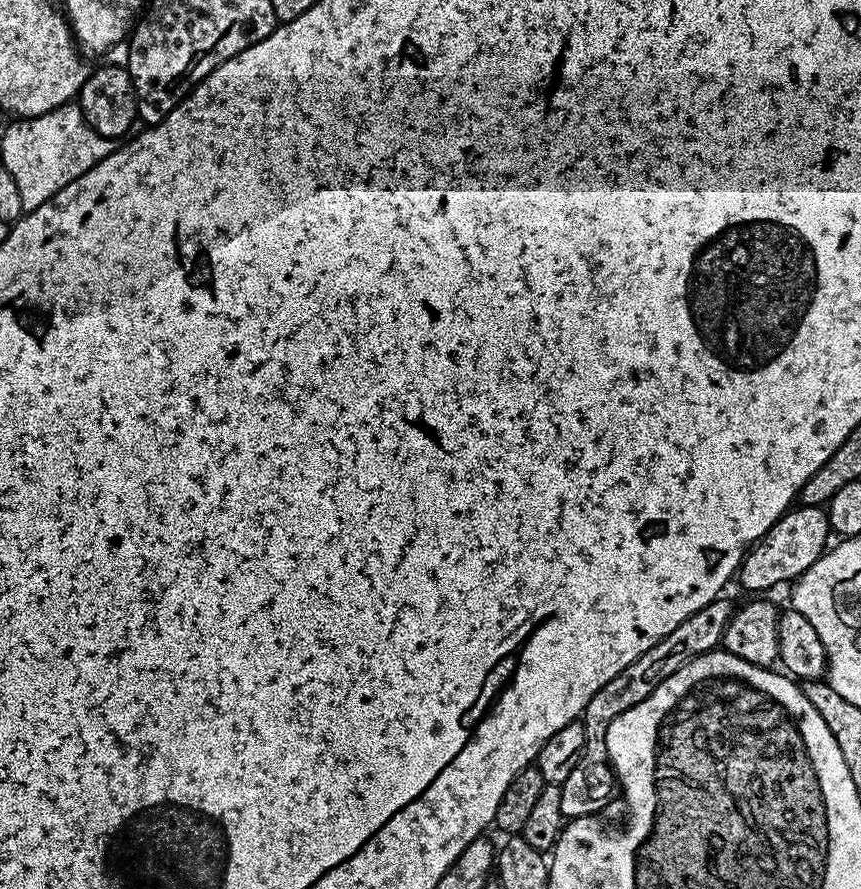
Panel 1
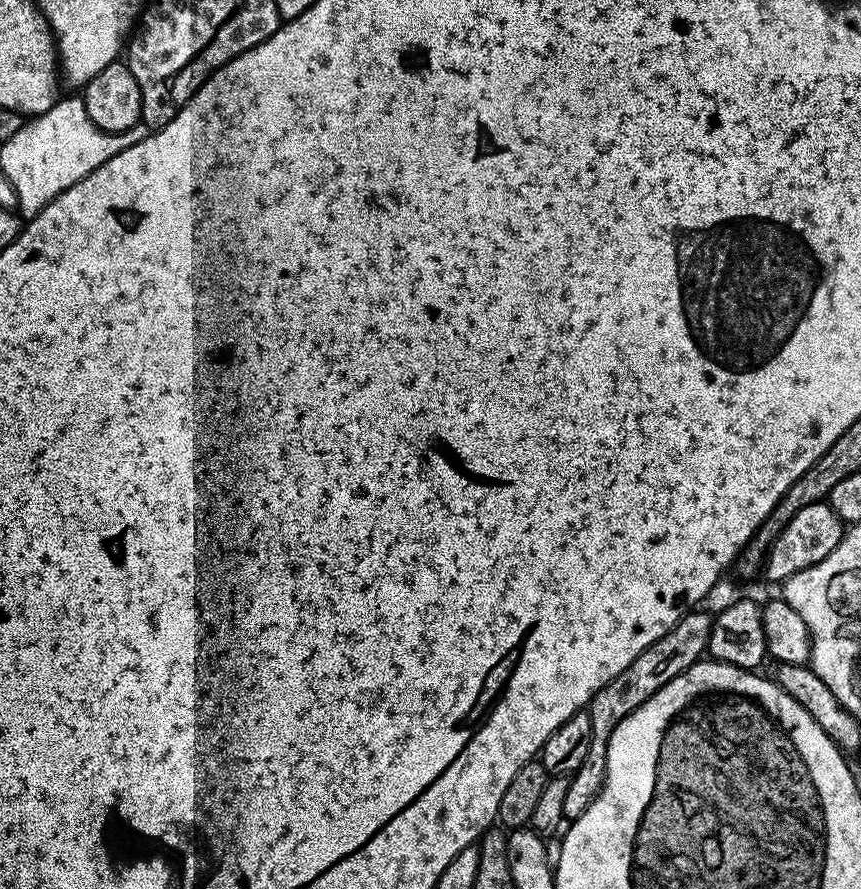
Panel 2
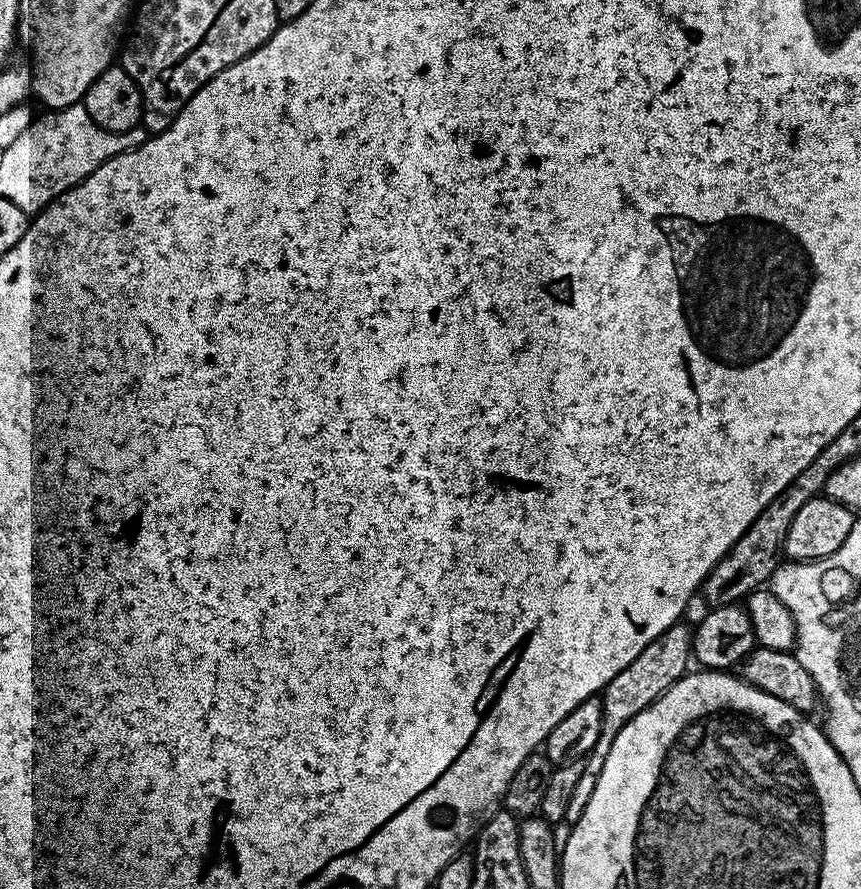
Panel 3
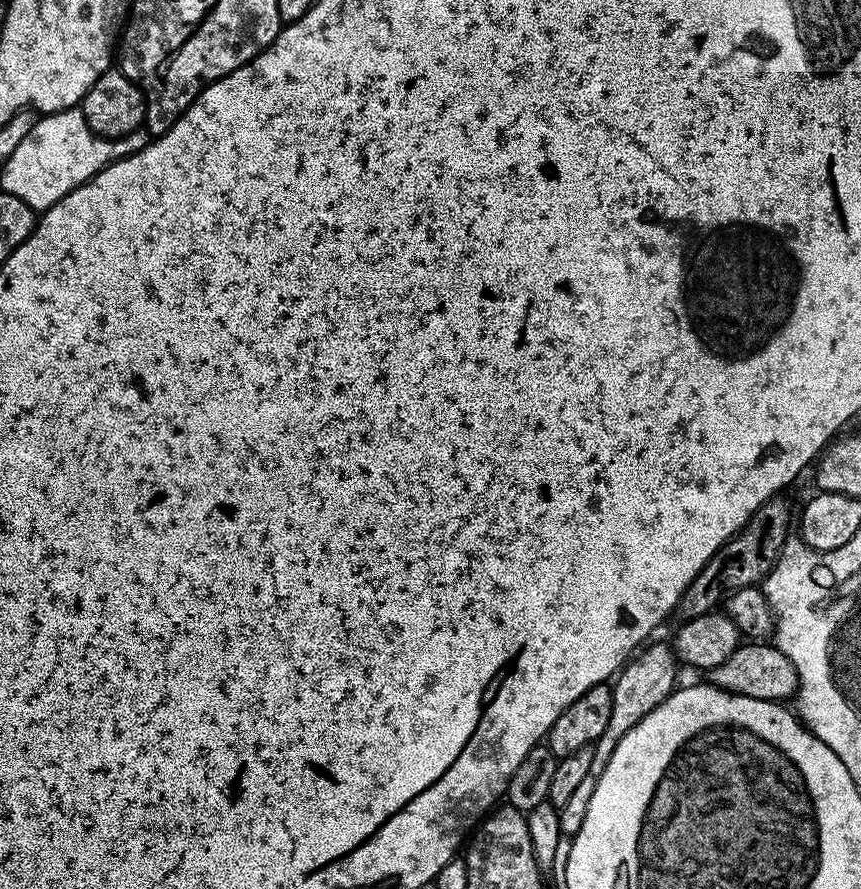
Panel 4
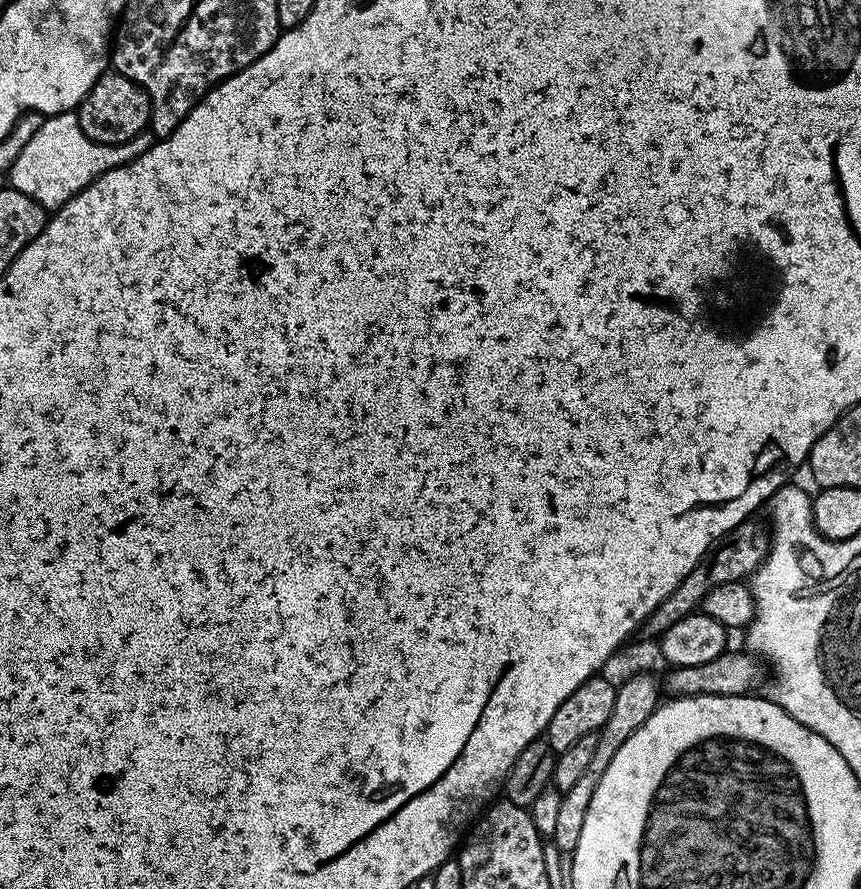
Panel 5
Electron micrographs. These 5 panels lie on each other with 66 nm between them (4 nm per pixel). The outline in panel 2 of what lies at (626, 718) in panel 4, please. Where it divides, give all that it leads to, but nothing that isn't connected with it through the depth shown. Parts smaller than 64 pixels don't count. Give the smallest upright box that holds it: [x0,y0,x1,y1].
[564,611,714,821]

